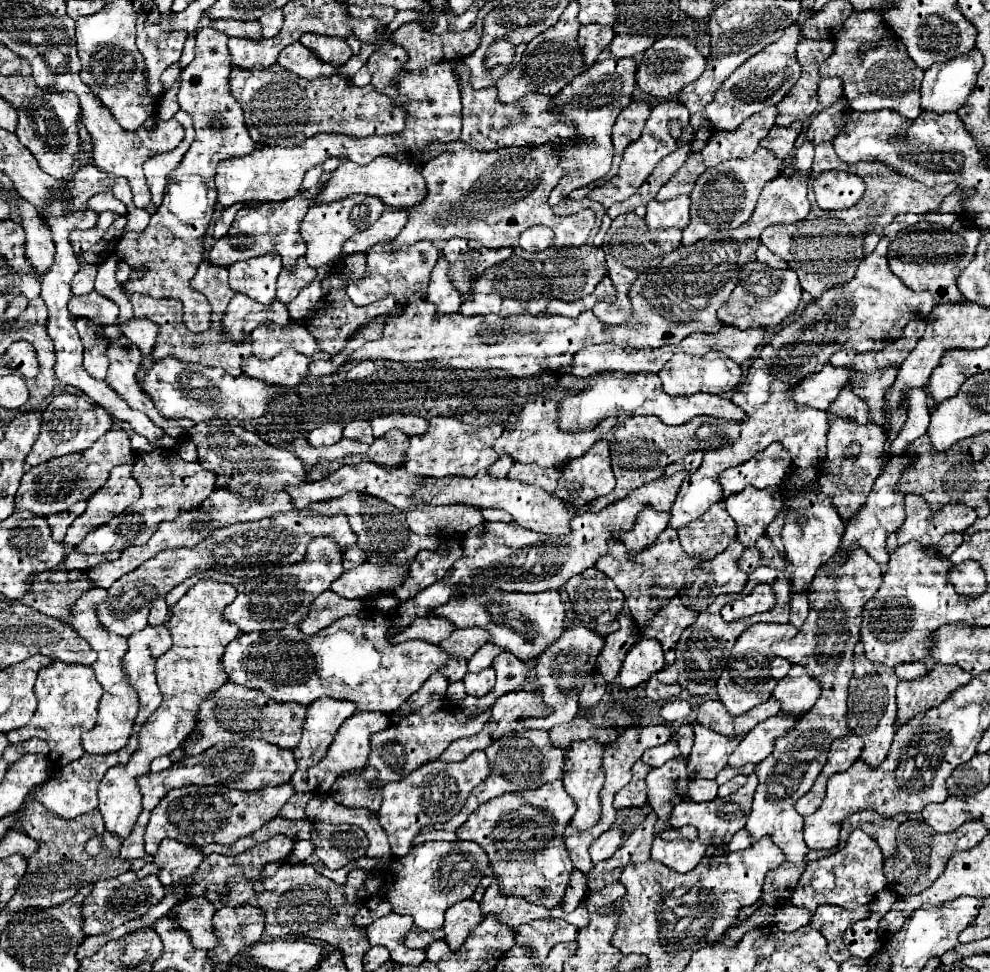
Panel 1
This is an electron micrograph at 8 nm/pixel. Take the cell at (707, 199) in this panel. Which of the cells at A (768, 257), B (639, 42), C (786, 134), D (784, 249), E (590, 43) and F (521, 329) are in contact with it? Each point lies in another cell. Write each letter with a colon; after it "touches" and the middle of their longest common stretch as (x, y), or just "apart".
A: apart
B: apart
C: touches (772, 151)
D: apart
E: apart
F: touches (763, 187)

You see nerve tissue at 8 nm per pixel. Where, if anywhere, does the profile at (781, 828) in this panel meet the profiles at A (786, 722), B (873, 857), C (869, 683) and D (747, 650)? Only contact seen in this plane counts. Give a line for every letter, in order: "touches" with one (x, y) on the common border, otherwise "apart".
A: touches (775, 741)
B: touches (797, 882)
C: touches (846, 702)
D: touches (780, 641)

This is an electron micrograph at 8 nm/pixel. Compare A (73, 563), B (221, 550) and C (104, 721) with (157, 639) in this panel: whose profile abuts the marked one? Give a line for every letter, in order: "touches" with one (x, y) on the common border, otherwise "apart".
A: apart
B: touches (137, 631)
C: touches (130, 684)

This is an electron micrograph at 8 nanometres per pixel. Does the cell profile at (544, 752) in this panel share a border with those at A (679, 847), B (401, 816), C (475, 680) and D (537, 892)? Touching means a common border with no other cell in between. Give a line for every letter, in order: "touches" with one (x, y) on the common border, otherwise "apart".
A: apart
B: touches (470, 792)
C: apart
D: touches (504, 794)

